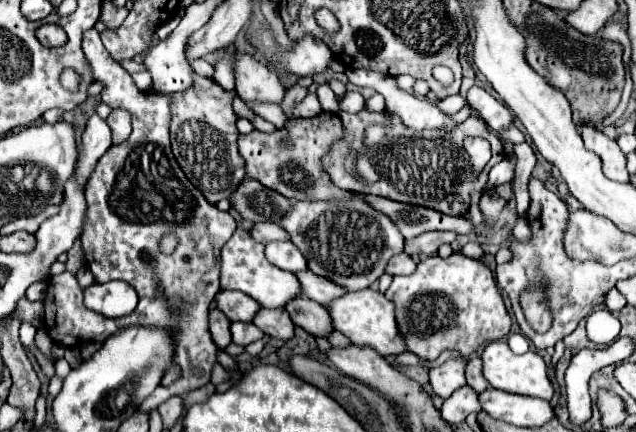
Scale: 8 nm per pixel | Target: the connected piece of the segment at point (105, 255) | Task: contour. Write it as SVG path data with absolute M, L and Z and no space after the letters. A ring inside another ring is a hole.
M96 29L84 33L82 51L92 65L94 79L104 83L102 103L122 107L132 115L130 137L102 155L86 185L88 209L80 235L82 249L96 281L126 281L136 289L140 301L134 313L116 319L94 311L58 311L58 303L50 301L54 303L56 317L46 317L46 331L54 343L76 347L88 341L104 341L132 323L172 329L176 341L174 359L182 367L182 377L166 389L158 387L140 407L148 411L156 409L168 397L204 387L210 381L218 347L208 331L208 311L220 289L220 249L232 237L236 221L230 213L222 213L216 205L210 205L176 165L170 149L170 97L138 93L132 77L110 57ZM172 225L178 225L180 245L176 253L164 255L158 251L158 241L164 233L172 231Z

